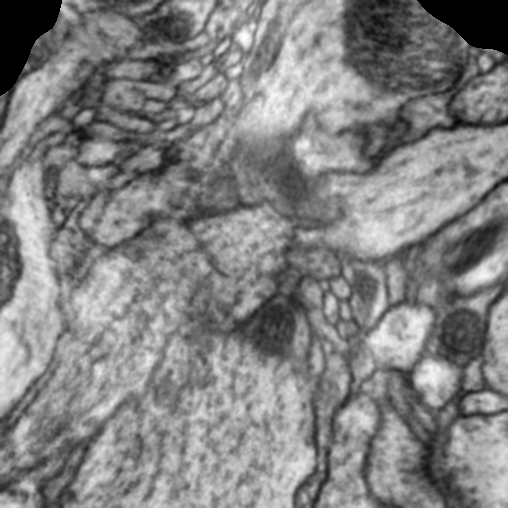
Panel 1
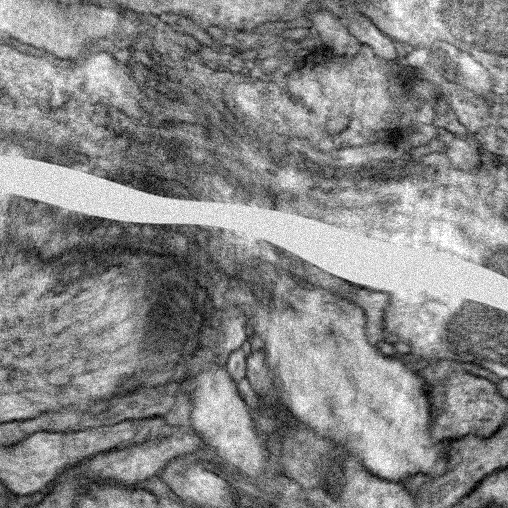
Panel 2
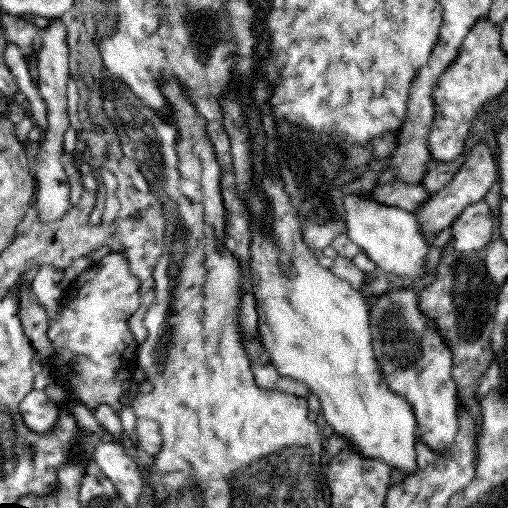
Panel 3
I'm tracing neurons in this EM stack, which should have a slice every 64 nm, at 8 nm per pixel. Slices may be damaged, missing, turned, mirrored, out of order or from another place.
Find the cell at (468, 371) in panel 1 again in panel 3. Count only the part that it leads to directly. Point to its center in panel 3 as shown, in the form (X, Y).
(501, 262)

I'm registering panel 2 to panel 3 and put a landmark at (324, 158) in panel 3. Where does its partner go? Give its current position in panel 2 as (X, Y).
(163, 333)

